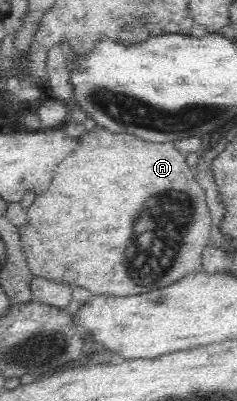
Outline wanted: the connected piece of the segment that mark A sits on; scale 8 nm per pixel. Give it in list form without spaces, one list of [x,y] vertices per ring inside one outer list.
[[[97,124],[92,130],[82,135],[80,146],[72,154],[68,154],[54,171],[55,176],[48,186],[48,190],[37,196],[30,208],[26,208],[28,222],[24,226],[18,227],[24,255],[26,255],[26,263],[32,271],[32,276],[62,282],[72,288],[81,286],[89,290],[92,296],[96,294],[132,296],[132,294],[148,292],[148,290],[158,290],[158,286],[170,286],[170,282],[178,282],[178,278],[184,278],[186,274],[202,269],[202,252],[204,252],[206,244],[210,242],[212,218],[210,218],[210,210],[206,204],[204,188],[194,180],[192,170],[186,164],[186,158],[174,148],[172,142],[154,144],[154,142],[144,140],[134,134],[110,132]]]

